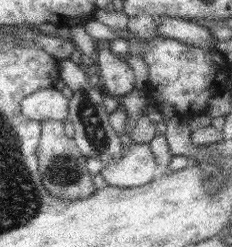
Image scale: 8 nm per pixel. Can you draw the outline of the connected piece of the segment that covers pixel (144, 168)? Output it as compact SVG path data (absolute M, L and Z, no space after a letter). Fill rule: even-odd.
M124 144L125 151L119 160L105 165L100 173L110 186L139 187L151 182L161 167L149 144Z

